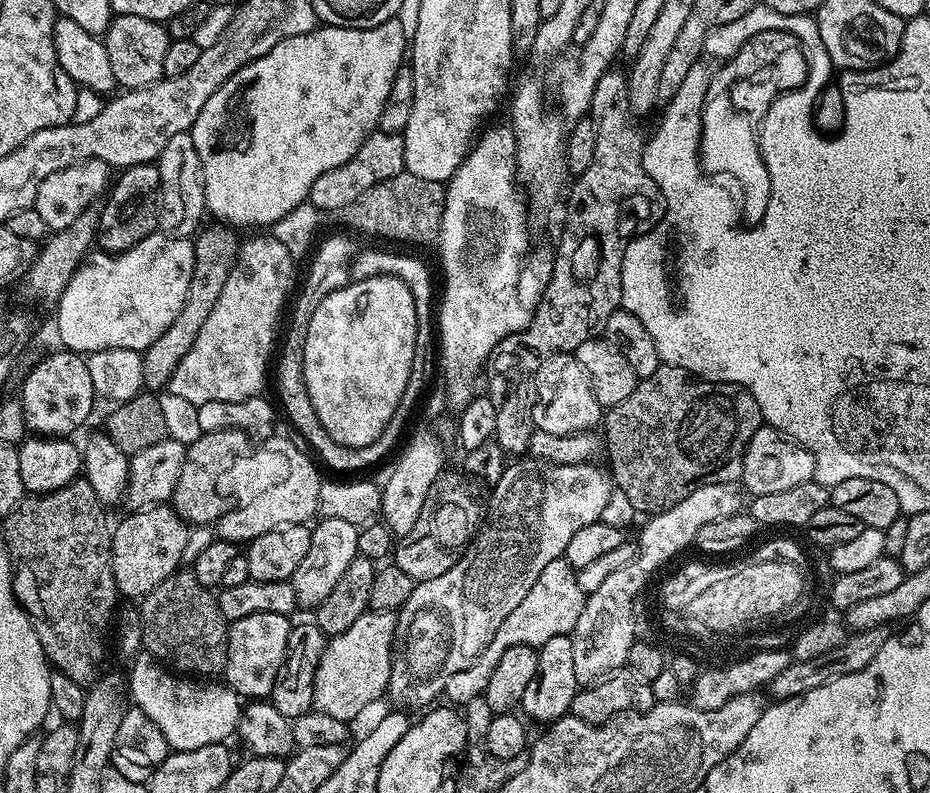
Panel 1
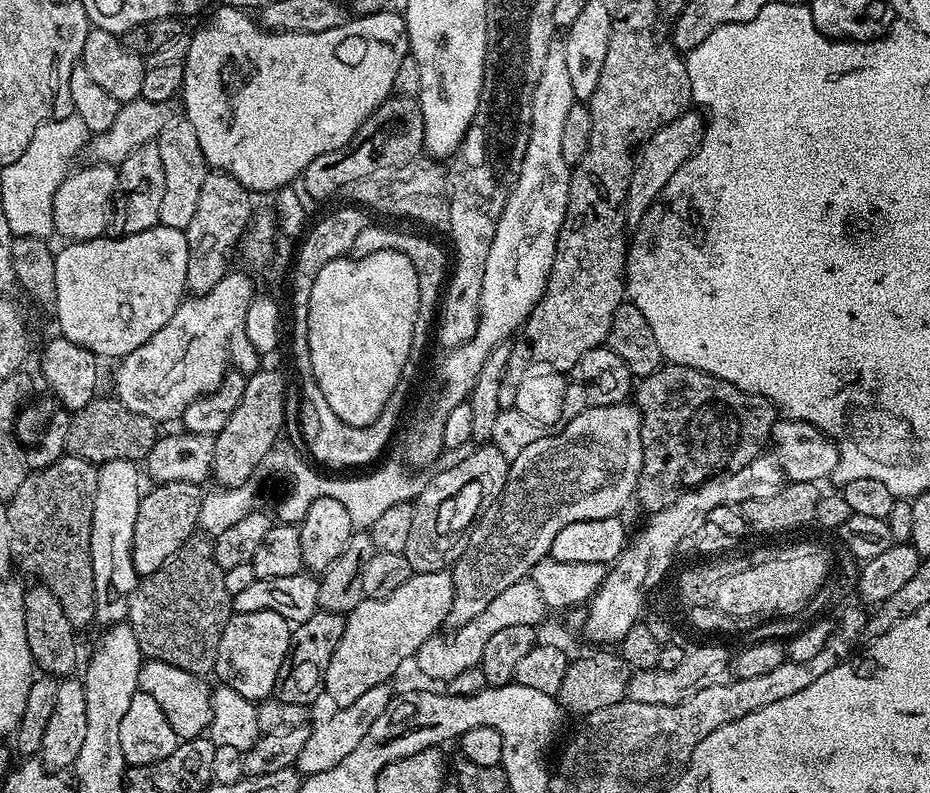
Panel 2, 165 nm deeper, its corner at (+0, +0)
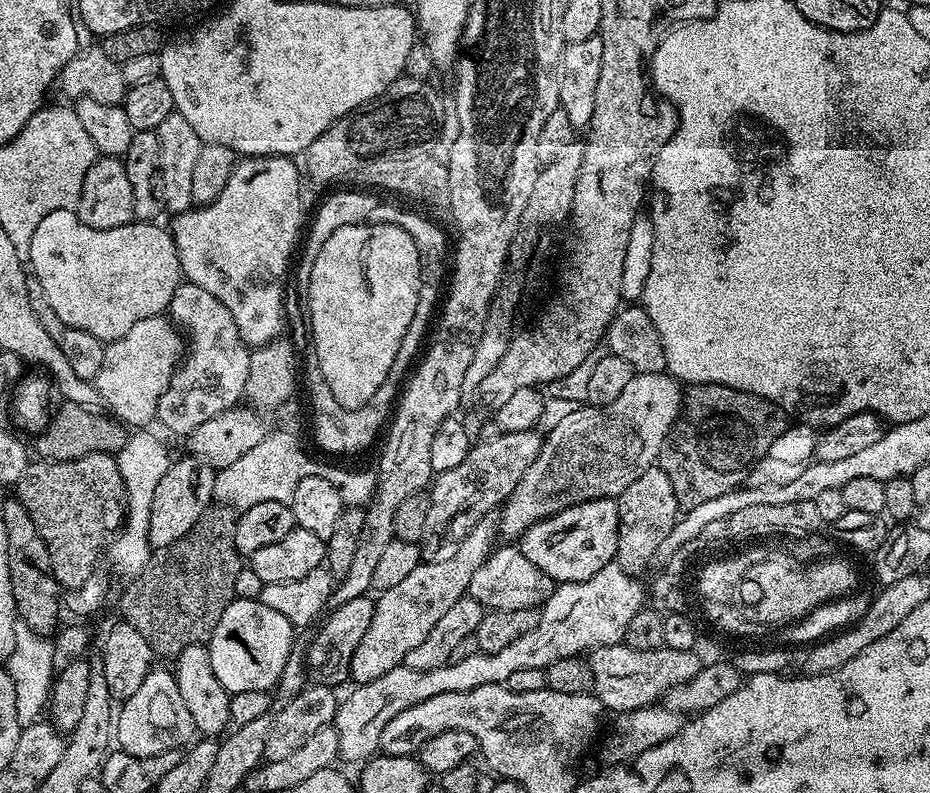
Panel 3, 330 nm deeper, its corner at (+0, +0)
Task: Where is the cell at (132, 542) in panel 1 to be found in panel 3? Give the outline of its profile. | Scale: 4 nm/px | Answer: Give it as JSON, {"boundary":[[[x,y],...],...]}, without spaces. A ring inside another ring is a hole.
{"boundary":[[[184,454],[181,460],[173,459],[163,474],[154,492],[150,509],[149,542],[156,550],[169,548],[178,538],[185,536],[198,522],[198,518],[213,503],[214,478],[217,469],[191,454]]]}

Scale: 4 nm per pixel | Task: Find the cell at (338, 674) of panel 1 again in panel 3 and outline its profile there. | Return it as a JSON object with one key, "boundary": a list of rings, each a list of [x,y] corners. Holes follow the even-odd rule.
{"boundary":[[[489,514],[476,523],[466,538],[462,538],[450,558],[421,562],[399,586],[379,593],[375,597],[376,609],[374,618],[370,618],[370,630],[366,630],[362,642],[358,642],[358,650],[354,650],[351,679],[356,684],[374,682],[374,678],[382,678],[382,674],[390,674],[390,670],[401,667],[406,654],[425,640],[426,634],[434,630],[434,625],[454,602],[458,602],[458,598],[466,595],[474,570],[486,562],[497,543],[495,540],[498,540],[498,520]]]}

